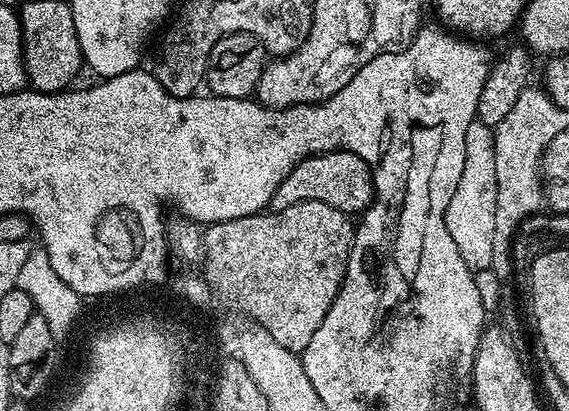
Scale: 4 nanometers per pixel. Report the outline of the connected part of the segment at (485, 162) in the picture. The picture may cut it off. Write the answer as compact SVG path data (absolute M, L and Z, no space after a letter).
M473 122L467 125L467 141L463 145L463 173L459 176L459 185L447 197L445 220L447 233L459 249L459 257L468 265L470 271L490 270L493 266L495 249L495 141L494 128Z

